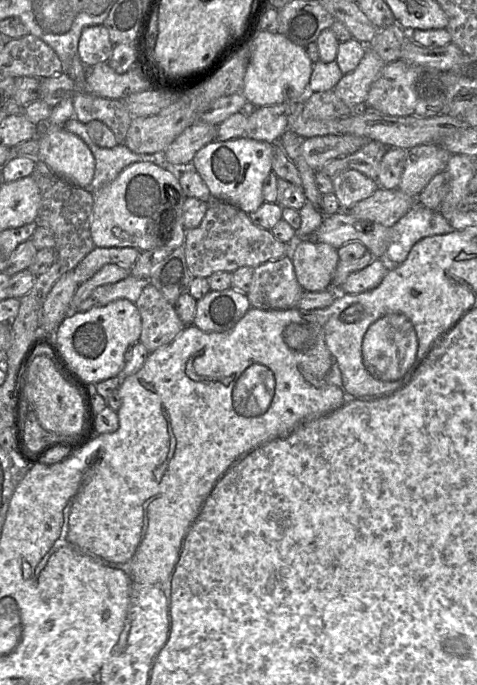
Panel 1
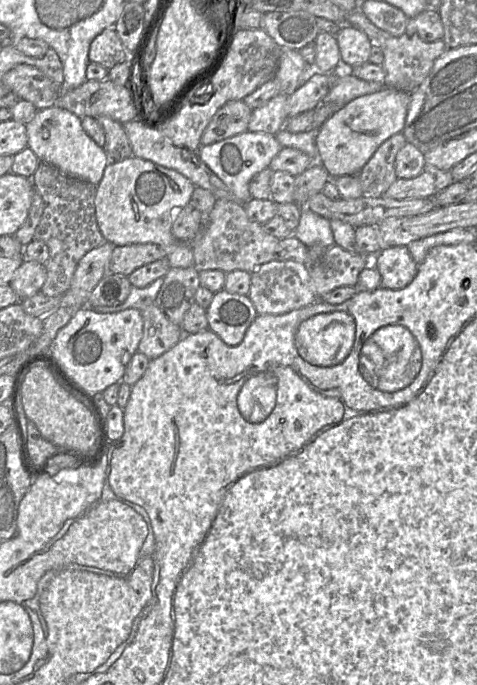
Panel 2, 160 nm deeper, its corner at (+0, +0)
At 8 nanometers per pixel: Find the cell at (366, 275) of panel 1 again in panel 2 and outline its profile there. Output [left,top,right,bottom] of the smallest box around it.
[372,246,419,290]

